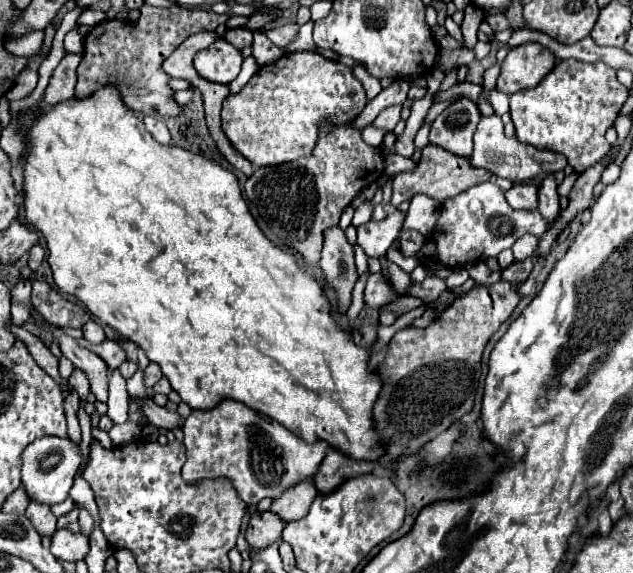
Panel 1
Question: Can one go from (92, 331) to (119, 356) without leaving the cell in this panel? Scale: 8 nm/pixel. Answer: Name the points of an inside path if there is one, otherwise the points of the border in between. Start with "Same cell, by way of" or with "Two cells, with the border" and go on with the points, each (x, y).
Two cells, with the border (83, 338), (86, 339), (86, 341), (89, 341), (91, 344), (100, 344), (107, 339)

